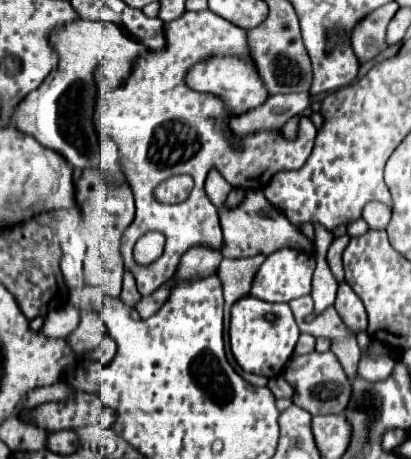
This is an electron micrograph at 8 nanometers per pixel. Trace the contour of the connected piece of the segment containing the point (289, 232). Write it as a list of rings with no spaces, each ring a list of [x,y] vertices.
[[[247,191],[245,199],[235,207],[223,207],[219,211],[219,219],[221,219],[221,227],[223,227],[223,257],[229,259],[239,259],[239,257],[251,257],[251,255],[271,255],[273,251],[281,249],[281,247],[293,247],[299,251],[309,251],[311,243],[309,239],[297,231],[281,213],[277,213],[275,207],[269,205],[269,201],[265,201],[263,191]]]

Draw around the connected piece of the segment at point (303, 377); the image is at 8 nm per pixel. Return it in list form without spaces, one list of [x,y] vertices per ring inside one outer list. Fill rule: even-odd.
[[[313,351],[307,355],[295,353],[291,357],[291,361],[287,361],[283,377],[295,391],[291,401],[311,415],[339,415],[347,407],[347,401],[351,395],[351,383],[347,379],[343,367],[339,365],[337,357],[331,351],[327,351],[327,353]]]

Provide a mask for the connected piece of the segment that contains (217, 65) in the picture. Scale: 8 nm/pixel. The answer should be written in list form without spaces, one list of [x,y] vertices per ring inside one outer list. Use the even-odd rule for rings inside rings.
[[[213,55],[213,57],[207,57],[207,61],[199,61],[195,63],[187,75],[185,75],[185,83],[187,87],[191,87],[193,91],[201,91],[201,93],[211,93],[215,97],[219,97],[229,113],[233,117],[239,117],[259,105],[263,105],[269,97],[269,91],[257,71],[257,67],[247,59],[243,57],[229,57],[229,55]]]

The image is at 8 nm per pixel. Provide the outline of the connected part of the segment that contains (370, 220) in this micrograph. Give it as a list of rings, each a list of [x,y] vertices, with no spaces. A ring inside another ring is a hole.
[[[373,201],[373,203],[367,203],[363,207],[361,217],[367,221],[369,229],[385,229],[389,219],[391,219],[391,211],[385,205],[379,205],[377,201]]]

